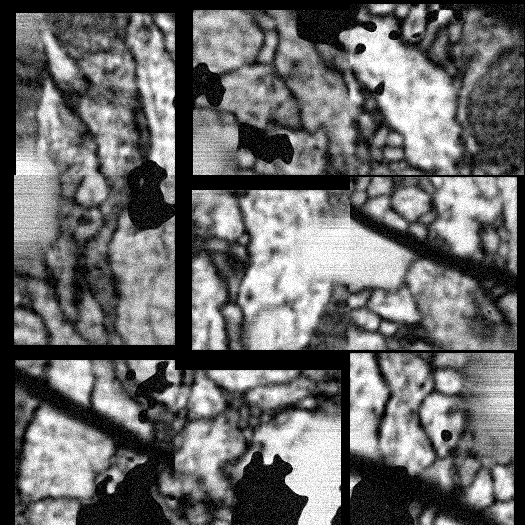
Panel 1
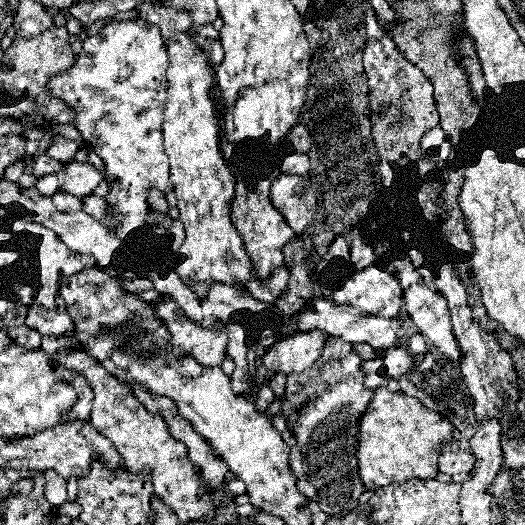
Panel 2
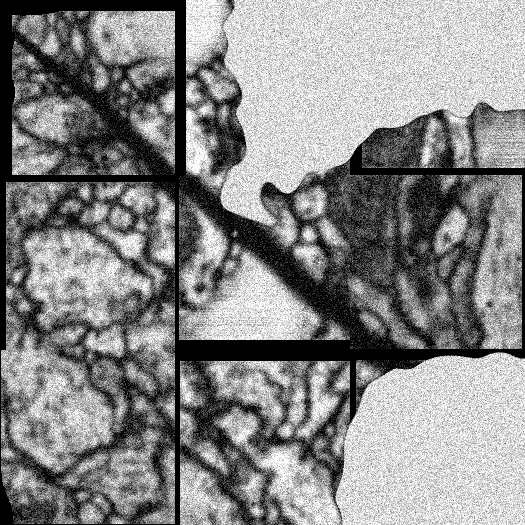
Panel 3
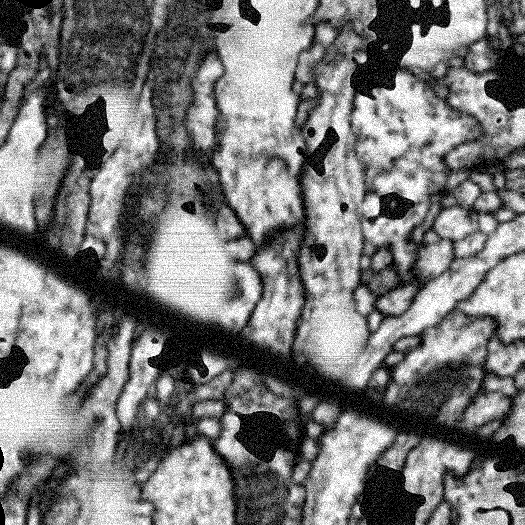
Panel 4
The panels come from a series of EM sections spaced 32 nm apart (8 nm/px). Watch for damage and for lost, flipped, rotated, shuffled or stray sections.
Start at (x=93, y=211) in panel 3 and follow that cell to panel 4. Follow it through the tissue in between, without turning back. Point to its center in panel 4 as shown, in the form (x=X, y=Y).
(x=487, y=223)

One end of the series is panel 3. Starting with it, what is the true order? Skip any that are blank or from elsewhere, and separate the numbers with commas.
3, 1, 2, 4

